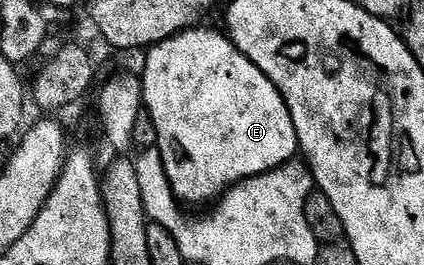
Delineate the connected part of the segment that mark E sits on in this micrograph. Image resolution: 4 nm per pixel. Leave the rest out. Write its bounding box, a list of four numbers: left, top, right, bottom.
[141,28,299,207]

